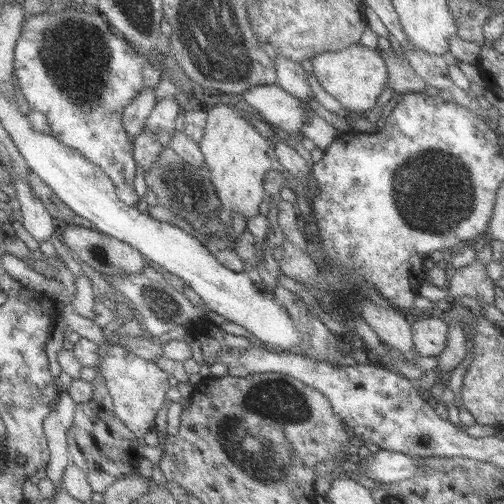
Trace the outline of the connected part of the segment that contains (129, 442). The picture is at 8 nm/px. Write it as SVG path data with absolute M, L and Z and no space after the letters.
M96 374L92 384L92 397L87 402L75 403L72 425L67 429L67 452L71 464L80 468L91 491L103 494L106 488L118 478L134 473L141 459L139 440L112 414L111 397Z

